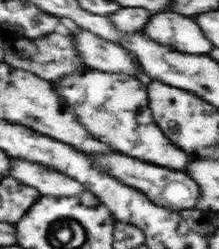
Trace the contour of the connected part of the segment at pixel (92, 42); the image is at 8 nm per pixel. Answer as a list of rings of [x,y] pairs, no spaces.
[[[90,30],[75,31],[74,42],[80,51],[82,61],[90,68],[108,73],[125,73],[135,75],[140,72],[133,54],[129,54],[124,46],[117,46],[108,39],[99,38]]]

